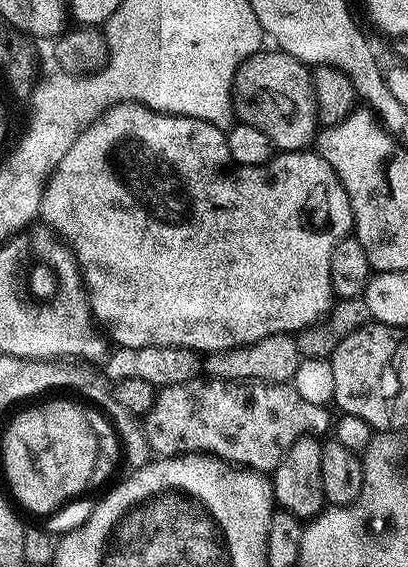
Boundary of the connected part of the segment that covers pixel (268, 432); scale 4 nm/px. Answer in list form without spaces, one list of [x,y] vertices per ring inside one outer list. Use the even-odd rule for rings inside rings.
[[[200,376],[185,380],[185,384],[164,386],[156,393],[151,411],[142,419],[145,436],[149,436],[152,451],[161,458],[176,458],[179,454],[213,454],[224,462],[240,468],[274,472],[288,448],[298,438],[323,436],[333,426],[333,414],[326,405],[309,404],[291,384],[277,382],[227,382],[224,378]]]

